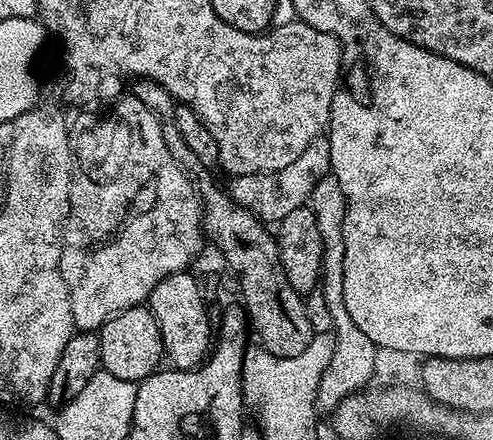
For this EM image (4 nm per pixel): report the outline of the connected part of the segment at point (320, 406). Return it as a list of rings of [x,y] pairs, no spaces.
[[[332,174],[320,179],[312,191],[308,205],[315,214],[318,223],[320,240],[323,242],[323,262],[320,293],[333,320],[332,331],[336,336],[336,346],[327,370],[321,378],[319,390],[315,398],[316,412],[319,416],[332,415],[345,397],[354,394],[373,382],[375,356],[377,347],[363,334],[347,314],[346,303],[343,302],[343,264],[346,246],[343,244],[342,223],[345,220],[346,200],[342,187]]]

